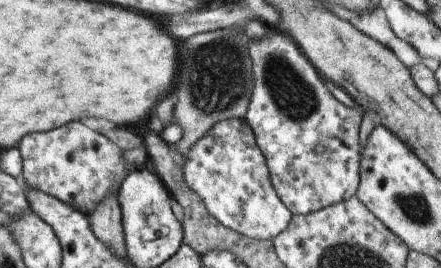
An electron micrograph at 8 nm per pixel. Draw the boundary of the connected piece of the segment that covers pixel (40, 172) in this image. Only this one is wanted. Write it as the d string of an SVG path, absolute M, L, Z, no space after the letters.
M69 122L49 132L31 132L20 139L16 148L21 154L21 181L25 186L60 199L85 216L107 194L118 192L129 171L138 170L138 167L126 165L122 151L113 142L81 122Z

